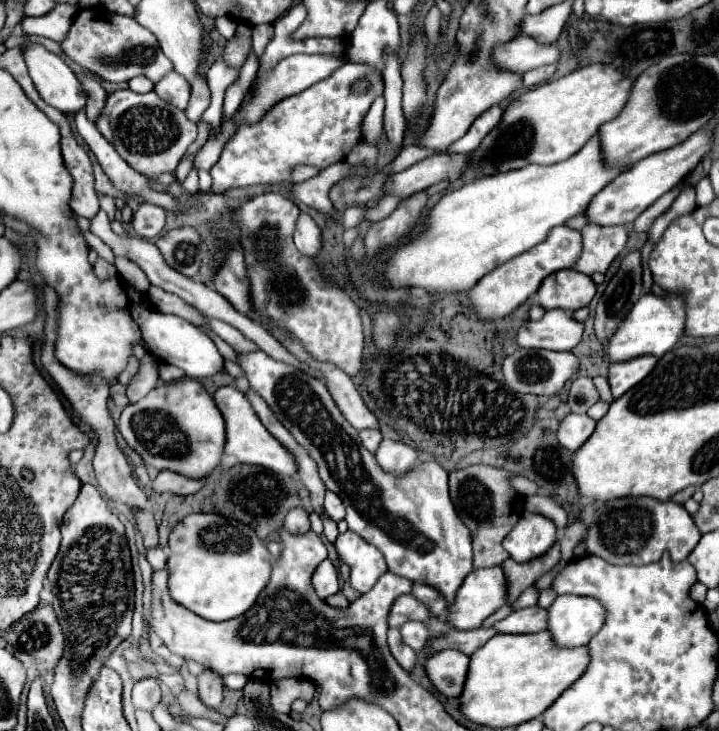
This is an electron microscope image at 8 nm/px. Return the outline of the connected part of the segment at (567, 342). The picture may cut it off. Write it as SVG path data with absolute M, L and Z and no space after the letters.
M553 309L539 321L527 321L517 333L517 343L525 349L571 351L581 341L583 329L583 323L575 321L571 311Z

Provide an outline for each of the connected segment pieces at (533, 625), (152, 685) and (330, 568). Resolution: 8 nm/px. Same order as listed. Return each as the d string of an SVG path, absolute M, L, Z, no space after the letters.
M539 605L513 611L507 619L495 625L499 633L539 633L547 629L547 609Z
M143 677L133 687L133 703L137 709L153 711L153 707L161 701L159 681L155 677Z
M325 559L313 573L313 587L321 599L327 599L329 595L339 591L339 575L335 565Z

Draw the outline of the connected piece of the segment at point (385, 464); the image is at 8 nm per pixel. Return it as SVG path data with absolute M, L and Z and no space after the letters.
M391 439L381 441L379 449L375 451L375 457L377 457L377 463L383 467L383 471L391 471L391 473L409 471L419 463L413 447L405 443L395 443Z

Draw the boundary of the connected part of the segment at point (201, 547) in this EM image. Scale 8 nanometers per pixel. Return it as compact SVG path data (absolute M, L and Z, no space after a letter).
M191 513L169 533L167 571L169 595L175 603L207 621L227 621L255 603L269 581L271 555L251 527L221 515Z

